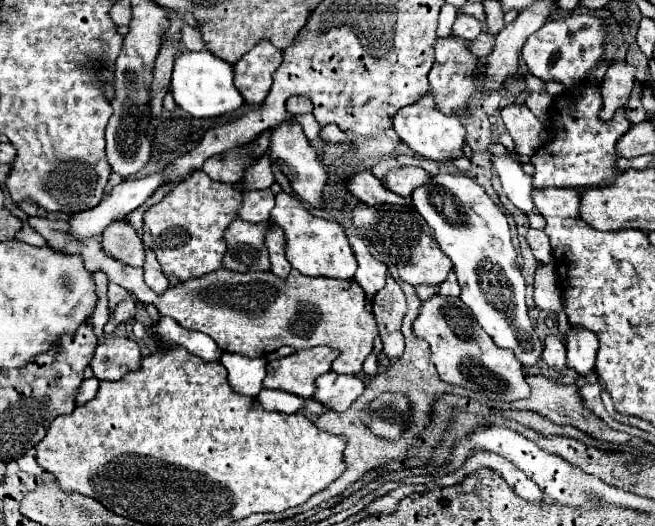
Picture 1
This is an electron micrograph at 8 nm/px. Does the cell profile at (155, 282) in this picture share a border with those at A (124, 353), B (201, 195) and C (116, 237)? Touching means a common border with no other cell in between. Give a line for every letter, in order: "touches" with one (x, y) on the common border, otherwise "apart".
A: apart
B: touches (158, 263)
C: touches (144, 256)

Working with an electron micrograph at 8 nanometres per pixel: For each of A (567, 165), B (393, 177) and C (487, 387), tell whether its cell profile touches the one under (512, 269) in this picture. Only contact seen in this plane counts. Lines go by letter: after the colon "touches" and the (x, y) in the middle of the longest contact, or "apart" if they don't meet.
A: apart
B: touches (418, 187)
C: touches (488, 334)

